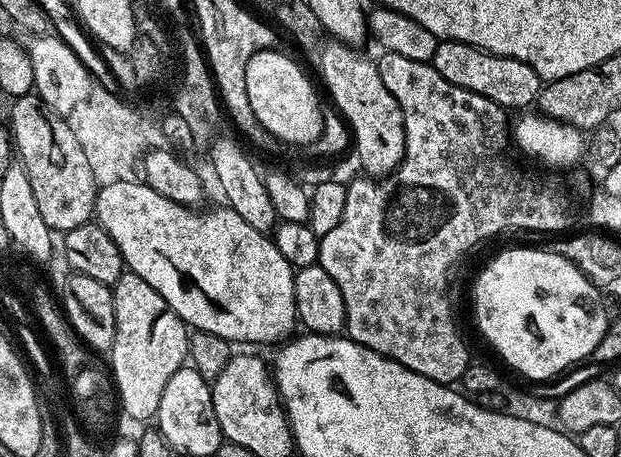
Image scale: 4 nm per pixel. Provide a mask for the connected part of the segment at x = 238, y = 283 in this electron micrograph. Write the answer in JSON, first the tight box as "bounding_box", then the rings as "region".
{"bounding_box":[95,178,299,345],"region":[[[125,178],[118,181],[118,183],[101,187],[98,190],[97,210],[95,212],[96,222],[100,223],[105,232],[115,241],[121,256],[125,259],[126,268],[132,274],[143,277],[143,281],[147,281],[147,285],[151,285],[151,289],[155,289],[159,293],[159,297],[163,297],[163,301],[167,301],[167,305],[171,305],[171,309],[175,309],[175,313],[185,324],[193,331],[215,333],[215,337],[228,339],[230,344],[233,345],[245,342],[278,342],[277,344],[280,344],[282,341],[288,340],[298,330],[299,320],[295,309],[295,281],[293,280],[295,268],[285,260],[283,253],[279,253],[276,243],[266,232],[251,229],[251,225],[247,225],[247,221],[243,221],[243,217],[239,217],[239,213],[230,211],[228,206],[220,205],[221,207],[215,208],[214,211],[197,211],[201,209],[194,209],[192,206],[176,203],[159,193],[155,193],[155,189],[151,189],[149,184],[144,181],[133,182],[132,178]]]}

